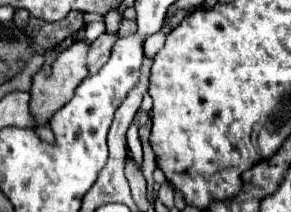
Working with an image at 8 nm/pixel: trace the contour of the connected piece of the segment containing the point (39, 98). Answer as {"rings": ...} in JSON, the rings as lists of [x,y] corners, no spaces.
{"rings":[[[75,41],[67,51],[63,51],[63,53],[55,59],[51,75],[45,75],[43,71],[39,71],[39,73],[33,77],[33,87],[31,87],[31,91],[29,91],[29,93],[31,93],[29,109],[31,109],[31,117],[35,119],[35,125],[37,125],[37,127],[49,125],[51,117],[55,115],[55,111],[59,111],[65,103],[71,101],[73,91],[75,91],[77,85],[87,77],[87,67],[85,67],[87,49],[89,49],[89,45],[87,45],[85,41]]]}

